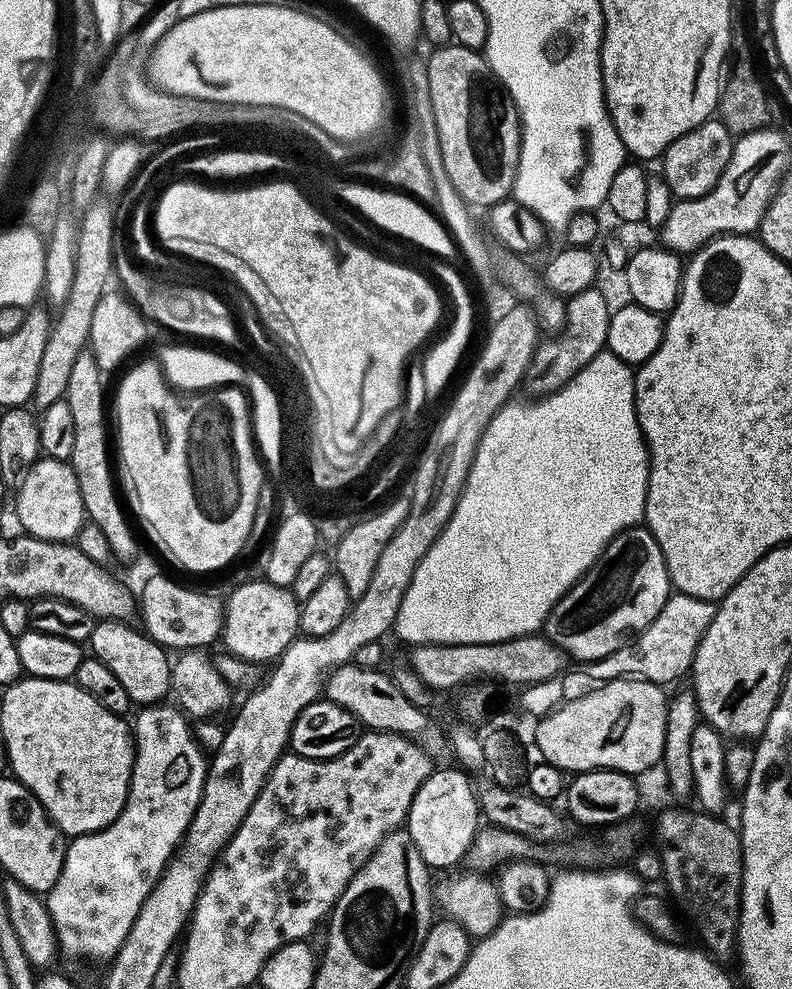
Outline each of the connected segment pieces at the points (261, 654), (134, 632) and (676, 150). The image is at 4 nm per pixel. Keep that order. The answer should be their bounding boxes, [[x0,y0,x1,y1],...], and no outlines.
[[222,578,300,666],[91,620,172,705],[662,118,733,200]]

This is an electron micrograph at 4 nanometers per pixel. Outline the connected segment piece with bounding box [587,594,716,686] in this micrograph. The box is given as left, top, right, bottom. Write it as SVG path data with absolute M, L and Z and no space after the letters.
M683 594L669 595L658 618L654 618L654 622L650 622L643 632L629 639L614 654L593 660L587 665L589 678L596 680L592 682L639 678L652 684L668 686L671 680L679 676L687 677L698 650L698 642L702 642L702 634L706 634L706 626L710 626L715 613L716 604L711 600L699 600Z

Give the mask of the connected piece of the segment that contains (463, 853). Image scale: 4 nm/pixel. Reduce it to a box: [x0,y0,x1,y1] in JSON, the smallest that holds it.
[406,767,482,869]

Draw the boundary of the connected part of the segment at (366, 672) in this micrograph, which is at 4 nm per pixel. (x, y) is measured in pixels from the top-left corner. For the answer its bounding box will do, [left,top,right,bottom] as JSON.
[324,664,446,754]

